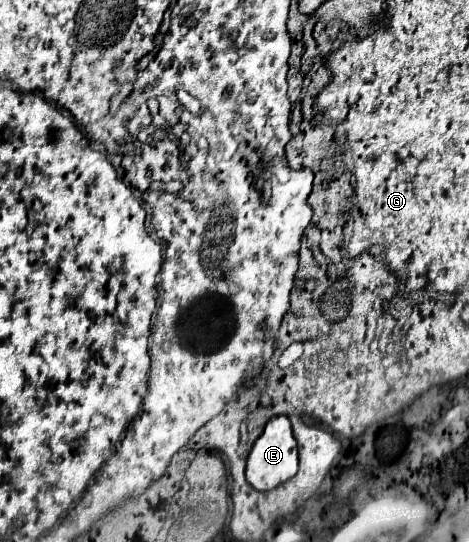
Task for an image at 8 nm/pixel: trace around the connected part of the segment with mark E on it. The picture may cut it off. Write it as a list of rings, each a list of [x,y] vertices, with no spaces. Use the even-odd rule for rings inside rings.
[[[275,416],[265,424],[263,434],[255,440],[253,450],[247,458],[247,482],[257,490],[267,492],[295,476],[295,472],[297,472],[297,442],[293,438],[291,424],[287,416]]]

